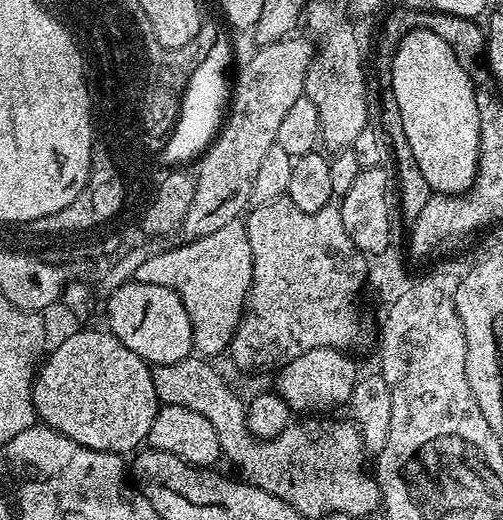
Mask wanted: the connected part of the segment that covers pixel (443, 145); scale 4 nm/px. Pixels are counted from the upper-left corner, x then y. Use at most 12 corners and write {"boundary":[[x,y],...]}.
{"boundary":[[405,30],[390,86],[411,162],[442,195],[480,160],[478,88],[454,49]]}

